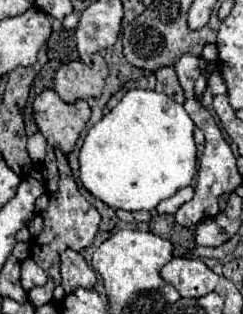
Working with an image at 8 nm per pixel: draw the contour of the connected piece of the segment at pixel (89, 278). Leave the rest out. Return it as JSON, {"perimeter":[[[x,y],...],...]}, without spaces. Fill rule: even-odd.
{"perimeter":[[[67,249],[61,253],[61,277],[63,277],[61,287],[65,289],[65,293],[73,293],[79,287],[93,289],[97,281],[95,273],[89,269],[83,255],[73,249]]]}

